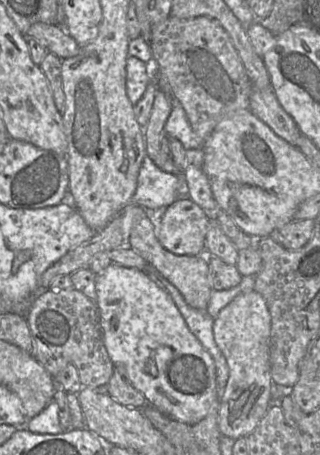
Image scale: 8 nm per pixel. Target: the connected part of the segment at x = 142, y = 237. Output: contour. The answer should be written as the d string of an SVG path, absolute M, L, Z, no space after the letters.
M141 215L141 225L132 225L128 247L174 285L190 307L207 310L212 289L209 284L208 262L204 256L176 255L165 250L157 238L155 224L147 215Z

